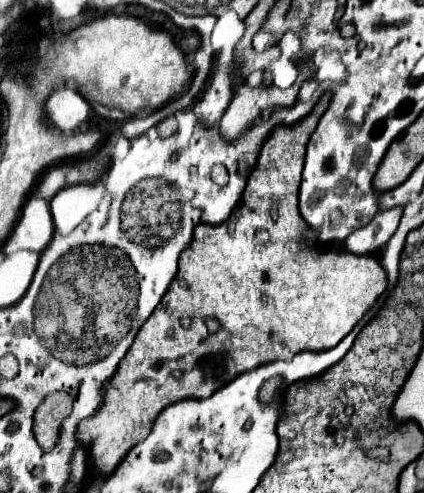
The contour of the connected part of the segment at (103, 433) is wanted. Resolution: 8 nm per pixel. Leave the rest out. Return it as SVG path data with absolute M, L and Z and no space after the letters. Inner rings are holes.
M321 97L321 101L317 101L317 105L313 107L313 113L309 117L305 117L305 121L299 121L297 125L291 125L291 127L277 127L273 129L273 133L265 139L265 143L261 145L261 151L259 151L259 159L255 163L255 167L251 169L249 173L249 179L247 179L247 185L245 185L245 191L239 199L239 203L235 205L233 213L229 215L227 221L223 221L221 225L197 225L195 229L195 237L193 237L193 243L189 245L189 249L185 249L181 253L181 259L179 259L179 273L175 277L175 281L171 283L169 291L165 293L163 301L159 303L159 307L151 313L151 317L143 323L143 327L139 329L139 333L135 335L135 341L131 345L131 349L127 351L125 359L121 361L117 373L113 375L113 379L107 383L105 387L105 401L101 405L101 409L81 421L79 429L77 429L77 437L81 443L89 443L89 451L91 451L91 457L93 457L93 463L97 467L97 471L101 475L109 475L113 473L113 469L121 463L121 459L131 451L131 447L139 441L143 441L149 431L151 431L151 425L155 421L155 417L171 403L175 401L181 401L181 399L191 399L191 397L209 397L211 393L215 393L217 389L221 389L223 385L231 383L237 375L249 371L249 369L255 369L257 365L263 365L263 363L271 363L271 361L277 361L277 359L291 359L293 355L301 353L301 351L325 351L325 349L331 349L335 347L359 321L361 317L371 309L371 305L377 301L377 297L385 291L387 287L387 277L385 277L385 269L381 265L381 261L375 257L375 255L355 255L355 253L349 253L349 251L341 251L341 249L331 249L331 251L317 251L313 249L305 237L309 237L309 225L305 225L301 221L301 213L299 213L299 181L301 181L301 171L303 171L303 163L305 163L305 145L313 133L313 129L317 127L317 121L321 119L321 113L325 111L325 105L329 105L329 97ZM279 201L279 217L277 221L273 221L269 217L269 207ZM257 229L267 229L269 235L271 235L271 241L267 245L261 245L255 241L255 233ZM183 315L189 315L191 317L191 325L189 327L181 327L181 317ZM207 319L215 319L219 323L219 329L215 333L211 333L207 329ZM173 329L173 337L169 337L167 333Z

